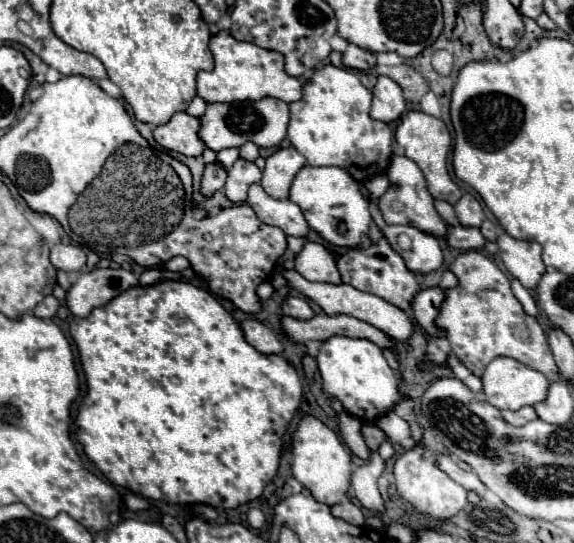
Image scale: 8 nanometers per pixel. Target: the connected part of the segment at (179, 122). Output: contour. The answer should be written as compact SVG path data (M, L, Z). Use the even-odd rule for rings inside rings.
M179 111L169 119L169 123L155 127L153 137L161 147L169 151L177 151L187 157L201 157L205 145L199 139L197 131L199 119L187 115L185 111Z

